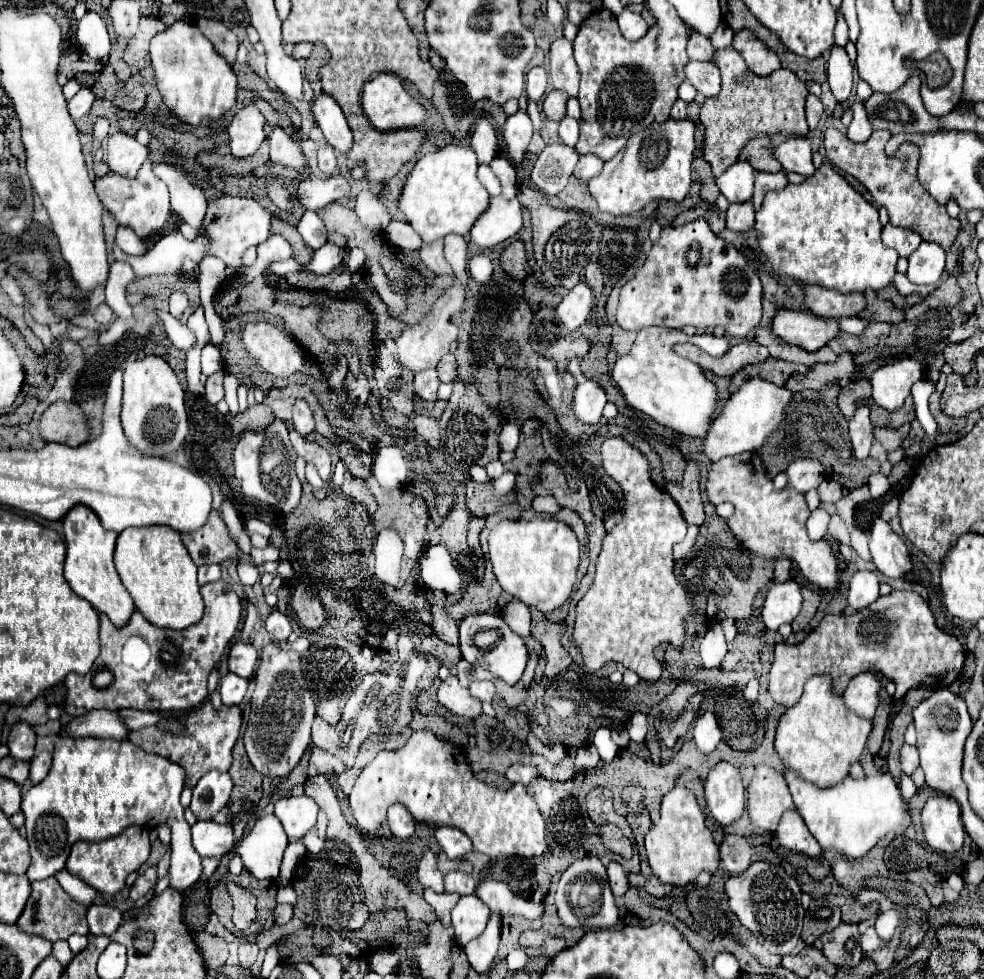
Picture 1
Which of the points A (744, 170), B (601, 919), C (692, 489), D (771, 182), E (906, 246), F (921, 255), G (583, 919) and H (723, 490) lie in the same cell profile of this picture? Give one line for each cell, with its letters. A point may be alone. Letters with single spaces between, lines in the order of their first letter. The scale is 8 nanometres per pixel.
A
B G
C
D
E
F
H

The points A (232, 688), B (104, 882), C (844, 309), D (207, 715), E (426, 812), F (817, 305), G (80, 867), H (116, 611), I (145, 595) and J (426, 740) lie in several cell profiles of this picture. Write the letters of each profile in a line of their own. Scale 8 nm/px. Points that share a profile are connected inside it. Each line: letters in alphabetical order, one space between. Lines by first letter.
A
B G
C F
D
E J
H
I

